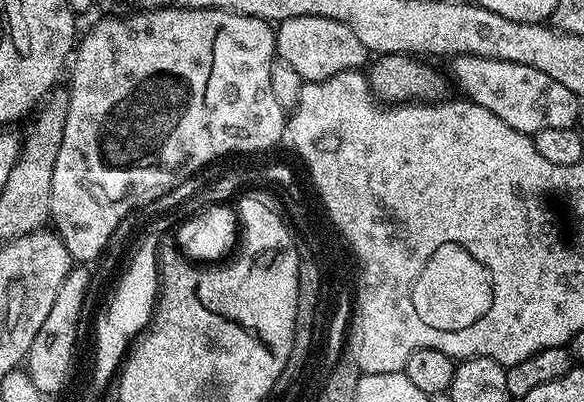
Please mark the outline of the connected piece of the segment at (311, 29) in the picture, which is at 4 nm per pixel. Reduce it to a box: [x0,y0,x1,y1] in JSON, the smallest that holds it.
[275,17,369,82]

